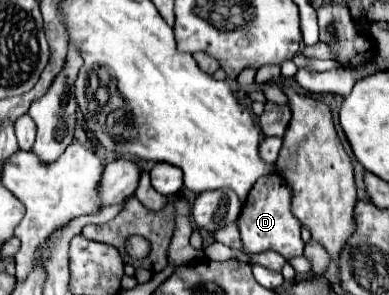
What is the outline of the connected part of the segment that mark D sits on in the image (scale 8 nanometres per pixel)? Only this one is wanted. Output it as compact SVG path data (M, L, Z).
M279 173L261 177L253 185L253 189L241 209L239 221L237 221L247 253L261 253L261 251L273 249L273 251L281 253L285 259L303 255L305 243L301 239L301 223L291 213L291 199L293 199L293 191Z

